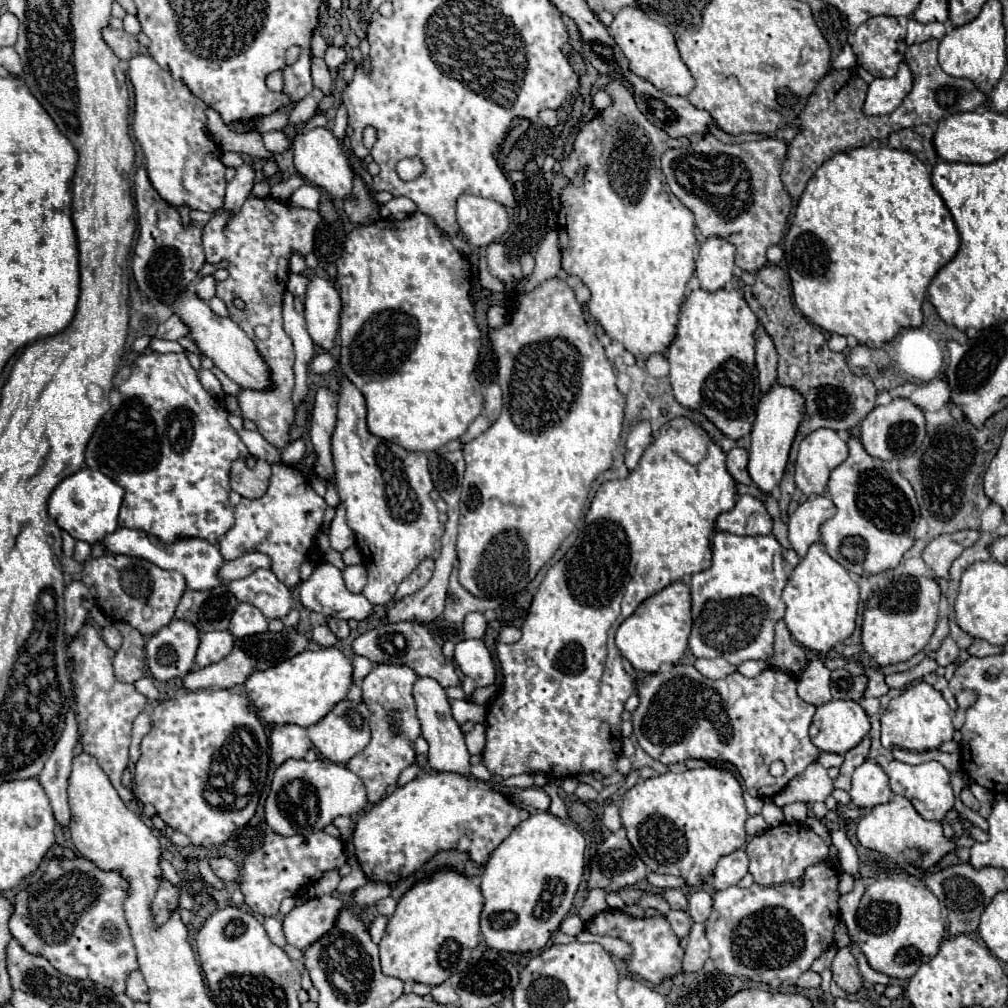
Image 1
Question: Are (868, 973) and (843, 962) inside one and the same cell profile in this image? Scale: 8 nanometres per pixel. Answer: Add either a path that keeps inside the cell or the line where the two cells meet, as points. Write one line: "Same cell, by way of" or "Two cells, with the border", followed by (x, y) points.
Two cells, with the border (848, 947), (851, 949), (853, 956), (857, 960), (859, 971), (865, 983)

